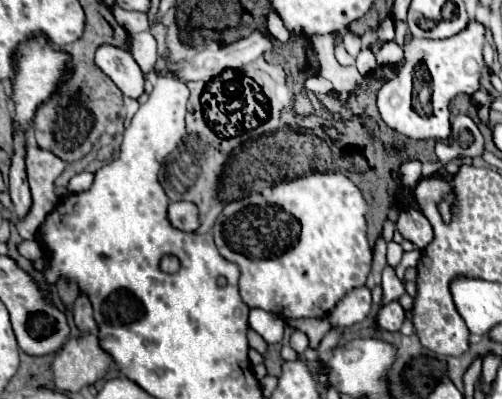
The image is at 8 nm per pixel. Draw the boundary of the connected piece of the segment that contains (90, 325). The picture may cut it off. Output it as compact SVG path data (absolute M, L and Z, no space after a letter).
M78 295L78 299L74 301L74 321L82 333L96 329L96 321L92 317L92 305L86 295Z

